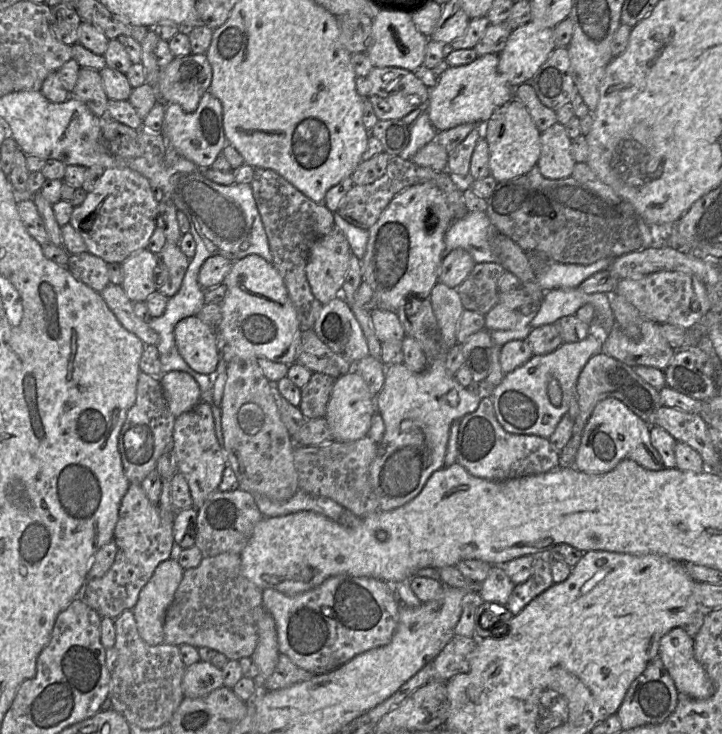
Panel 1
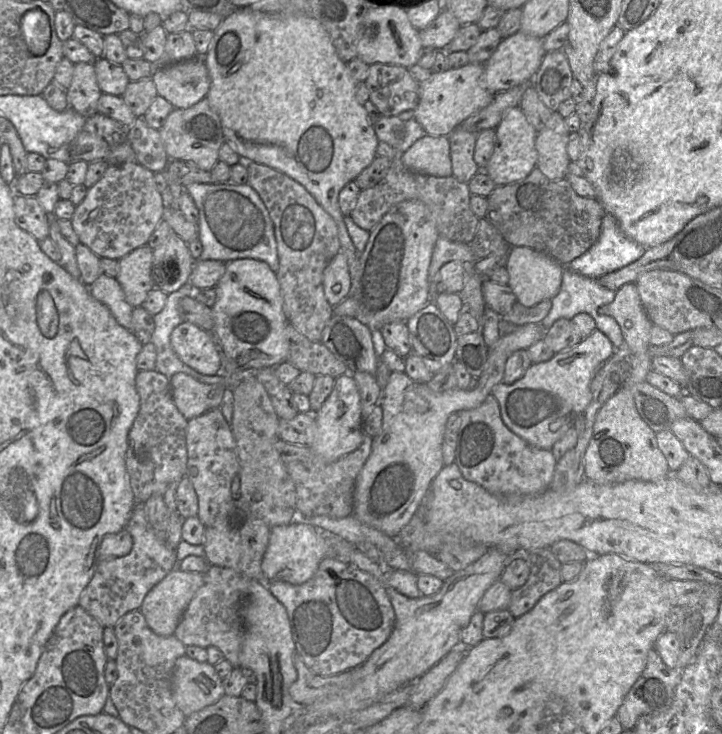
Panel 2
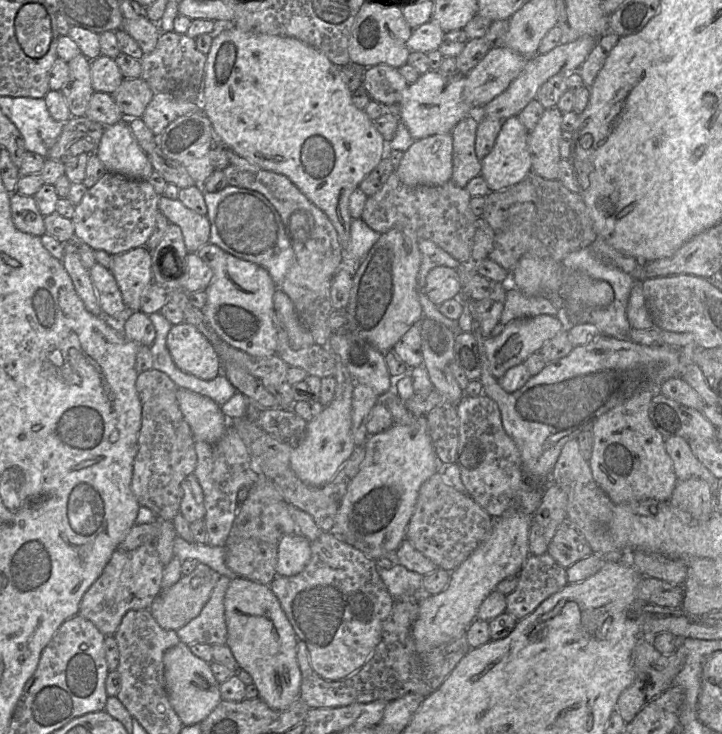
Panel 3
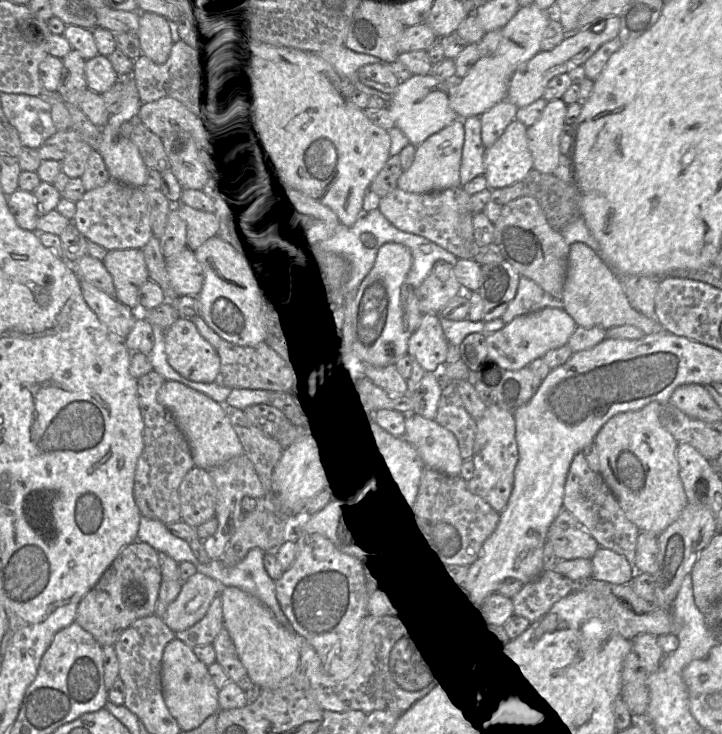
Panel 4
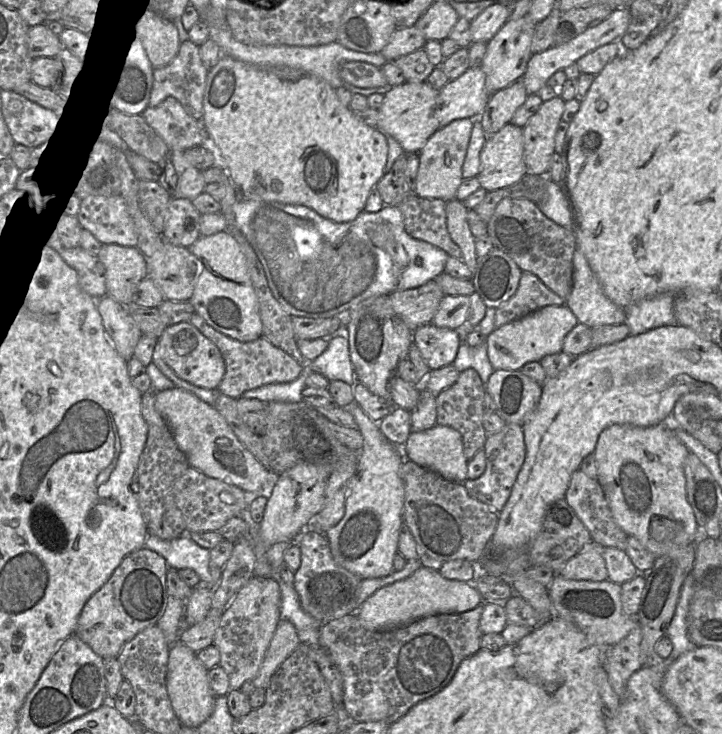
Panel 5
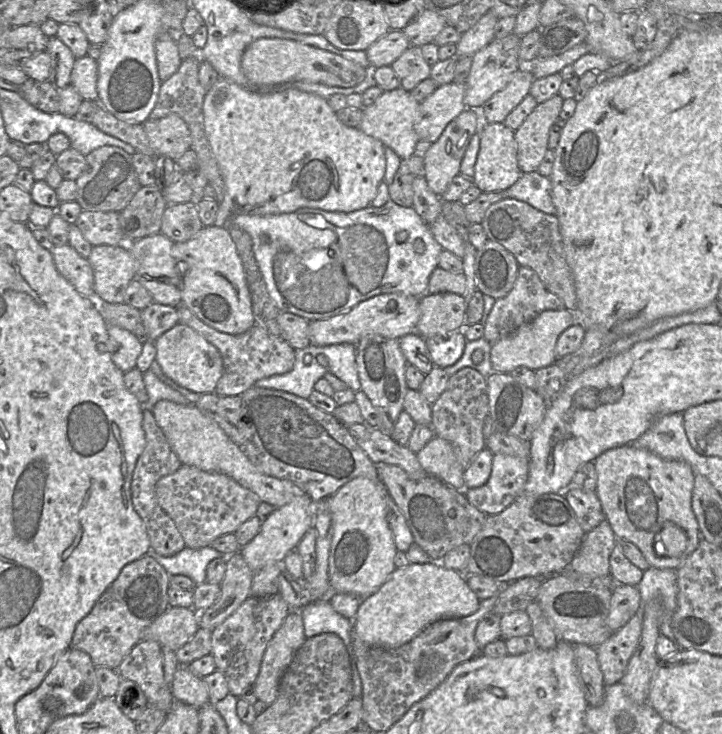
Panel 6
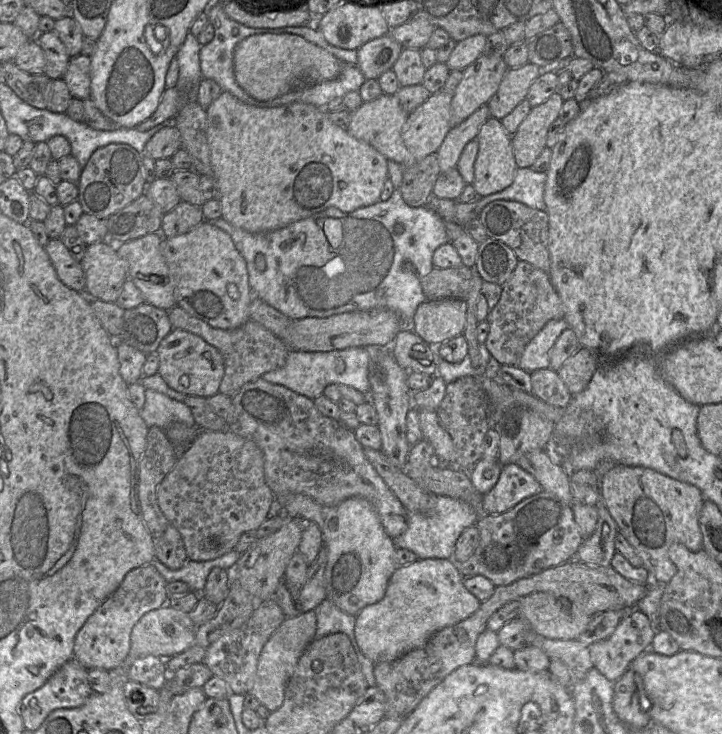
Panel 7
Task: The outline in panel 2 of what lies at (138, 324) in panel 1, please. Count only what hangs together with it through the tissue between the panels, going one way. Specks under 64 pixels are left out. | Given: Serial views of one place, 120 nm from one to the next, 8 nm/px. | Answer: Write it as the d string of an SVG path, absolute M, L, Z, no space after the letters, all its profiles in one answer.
M102 273L88 288L91 295L109 309L121 326L132 331L133 307L126 301L125 294L115 277Z

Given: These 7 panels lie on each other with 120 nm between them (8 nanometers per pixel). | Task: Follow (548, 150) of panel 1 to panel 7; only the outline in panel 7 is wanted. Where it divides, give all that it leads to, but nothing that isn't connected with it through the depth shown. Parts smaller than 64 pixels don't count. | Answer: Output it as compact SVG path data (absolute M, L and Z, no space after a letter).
M559 92L544 103L532 107L511 136L512 151L518 168L528 168L546 147L550 125L559 117L564 100Z

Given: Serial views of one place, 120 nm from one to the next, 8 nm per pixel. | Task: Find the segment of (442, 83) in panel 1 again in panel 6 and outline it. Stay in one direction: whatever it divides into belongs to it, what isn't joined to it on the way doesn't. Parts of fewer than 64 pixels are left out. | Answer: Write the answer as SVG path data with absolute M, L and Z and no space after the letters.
M398 87L391 91L383 91L372 105L363 107L363 118L359 129L380 140L385 147L391 148L401 160L405 160L422 150L422 144L416 133L419 117L420 102L413 97L410 91Z

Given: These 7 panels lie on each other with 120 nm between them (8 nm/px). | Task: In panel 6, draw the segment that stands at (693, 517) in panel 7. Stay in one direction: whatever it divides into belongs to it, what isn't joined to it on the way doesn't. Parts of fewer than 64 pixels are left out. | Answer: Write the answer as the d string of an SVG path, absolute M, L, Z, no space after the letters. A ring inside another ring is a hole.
M632 444L609 449L594 461L597 473L597 494L606 519L617 539L634 543L651 567L679 569L699 546L701 531L692 508L695 473L681 460L668 460L635 447ZM666 522L673 522L685 530L688 543L680 557L665 555L660 531Z

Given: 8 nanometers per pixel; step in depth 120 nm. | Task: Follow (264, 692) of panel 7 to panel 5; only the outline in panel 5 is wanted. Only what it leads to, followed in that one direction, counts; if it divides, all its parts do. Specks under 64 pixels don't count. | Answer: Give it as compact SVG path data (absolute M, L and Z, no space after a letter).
M280 620L259 672L254 678L255 687L266 689L272 675L300 643L295 626L288 620Z

